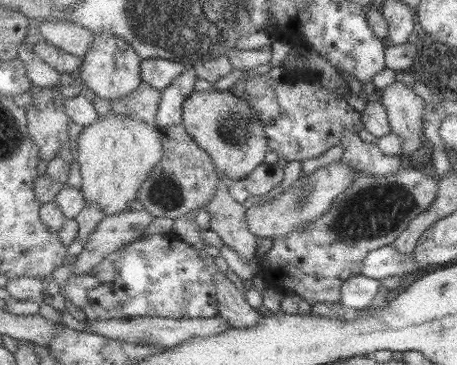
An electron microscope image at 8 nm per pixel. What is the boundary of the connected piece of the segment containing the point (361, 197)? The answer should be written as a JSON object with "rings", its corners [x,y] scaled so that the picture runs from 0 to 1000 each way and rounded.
{"rings":[[[904,458],[880,460],[853,479],[810,479],[779,468],[772,504],[729,551],[729,564],[698,603],[637,641],[606,652],[597,647],[597,674],[580,699],[589,704],[589,729],[567,732],[571,764],[593,773],[606,797],[628,795],[650,805],[663,830],[681,838],[689,830],[742,833],[751,816],[748,778],[790,753],[807,693],[860,671],[897,625],[899,608],[952,553],[958,526],[958,493]]]}

